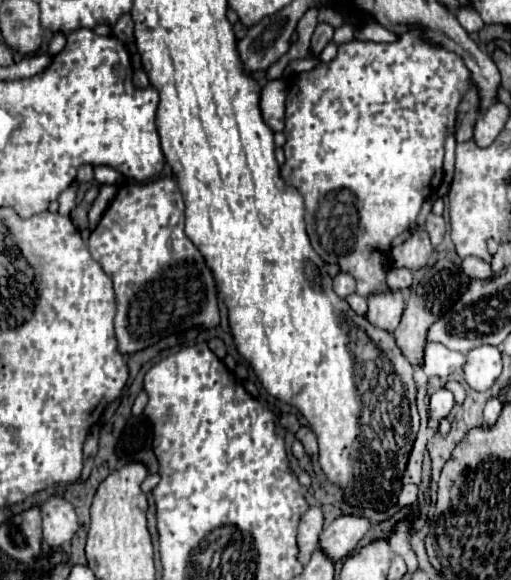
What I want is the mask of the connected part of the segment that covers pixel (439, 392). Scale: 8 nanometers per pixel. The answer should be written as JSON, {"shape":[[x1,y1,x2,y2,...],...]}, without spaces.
{"shape":[[443,386,437,388,437,390,431,394,431,402,429,402,429,406,431,406,429,426,431,426,431,430,437,430,439,420,445,418,445,416,449,416,453,404,455,404,453,394,451,394,447,388,443,388]]}

